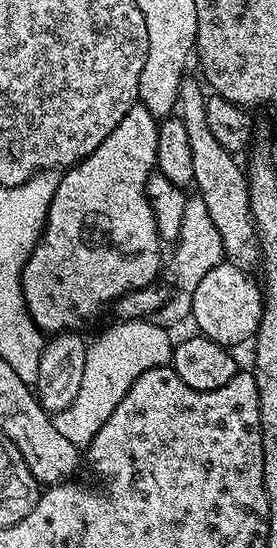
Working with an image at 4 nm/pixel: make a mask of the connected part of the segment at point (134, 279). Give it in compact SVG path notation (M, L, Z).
M141 104L128 108L124 120L104 136L100 148L93 150L75 166L69 167L59 177L58 187L50 201L46 213L46 227L38 239L36 248L26 261L22 270L22 295L34 298L34 274L42 274L42 266L102 266L106 274L130 274L130 286L138 290L138 282L151 285L159 277L164 266L162 258L163 243L158 236L158 225L154 219L154 209L150 206L150 197L146 195L146 185L151 174L155 173L156 136L159 119L148 112Z

